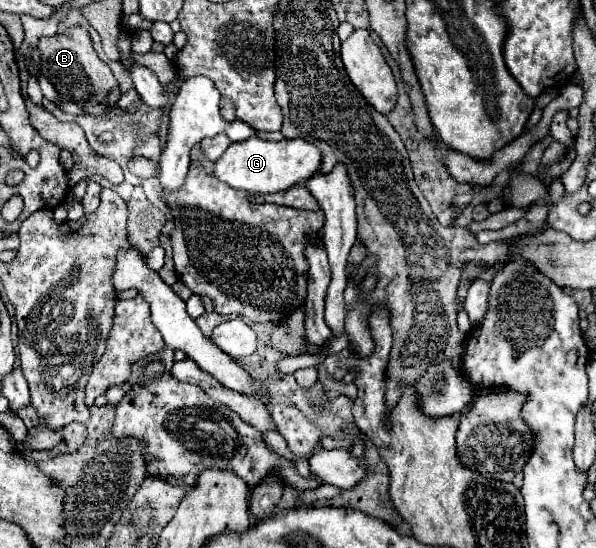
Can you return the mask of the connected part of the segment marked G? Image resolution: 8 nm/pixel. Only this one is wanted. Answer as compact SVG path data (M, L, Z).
M252 136L244 142L230 144L228 150L214 162L212 172L220 182L236 190L244 190L250 196L256 196L256 194L286 190L294 184L308 180L312 174L318 172L320 160L322 160L320 150L316 150L316 146L312 146L310 142L304 142L302 138L296 138L296 140L284 138L280 142L268 142L268 140L260 140Z

